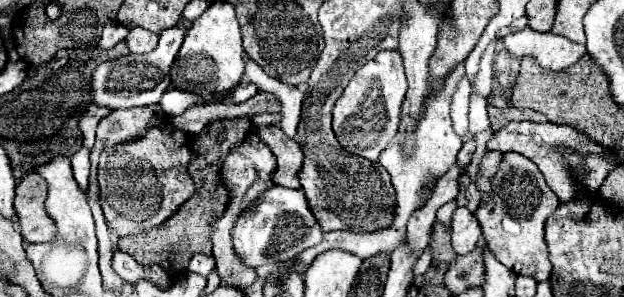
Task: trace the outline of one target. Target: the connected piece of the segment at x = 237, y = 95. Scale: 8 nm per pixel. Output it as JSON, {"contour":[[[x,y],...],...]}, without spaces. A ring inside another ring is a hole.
{"contour":[[[247,84],[247,86],[235,86],[235,89],[231,92],[229,97],[227,98],[215,98],[212,97],[210,103],[219,103],[225,100],[231,100],[234,103],[242,103],[245,100],[249,100],[249,98],[253,98],[255,94],[259,92],[259,88],[255,86],[255,84]]]}

